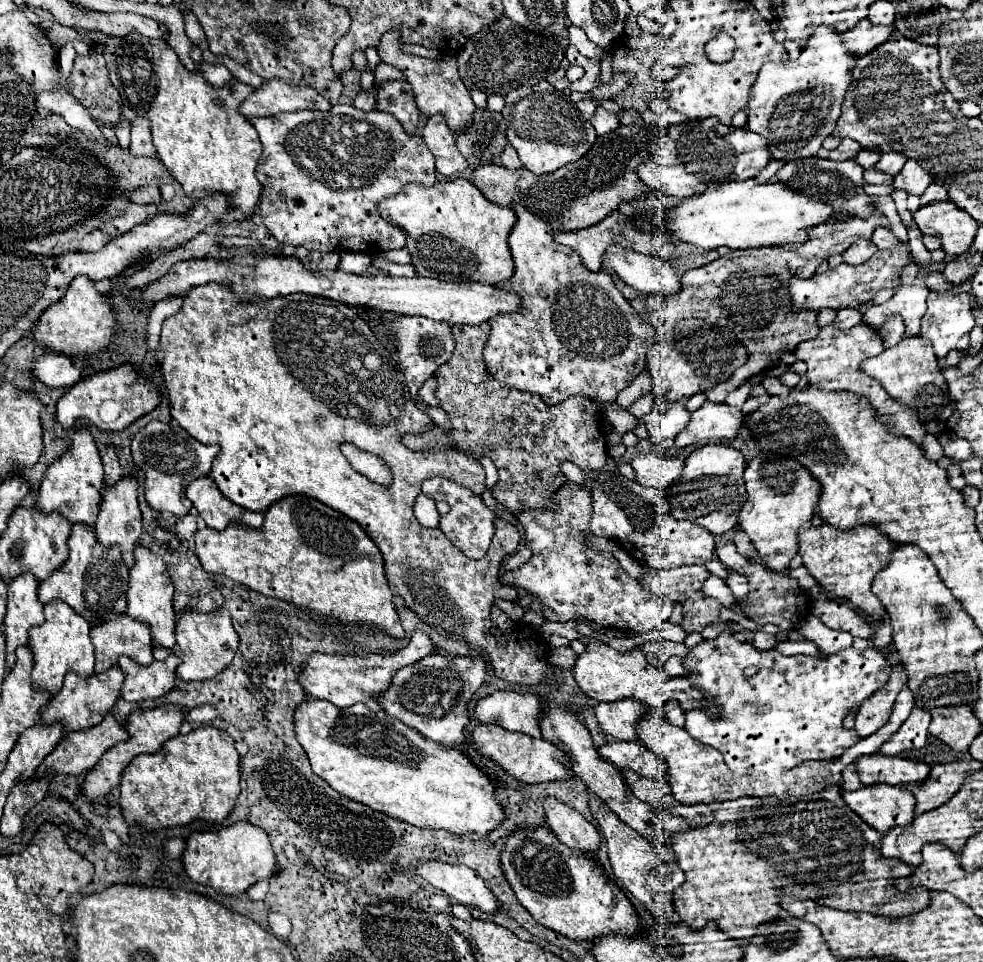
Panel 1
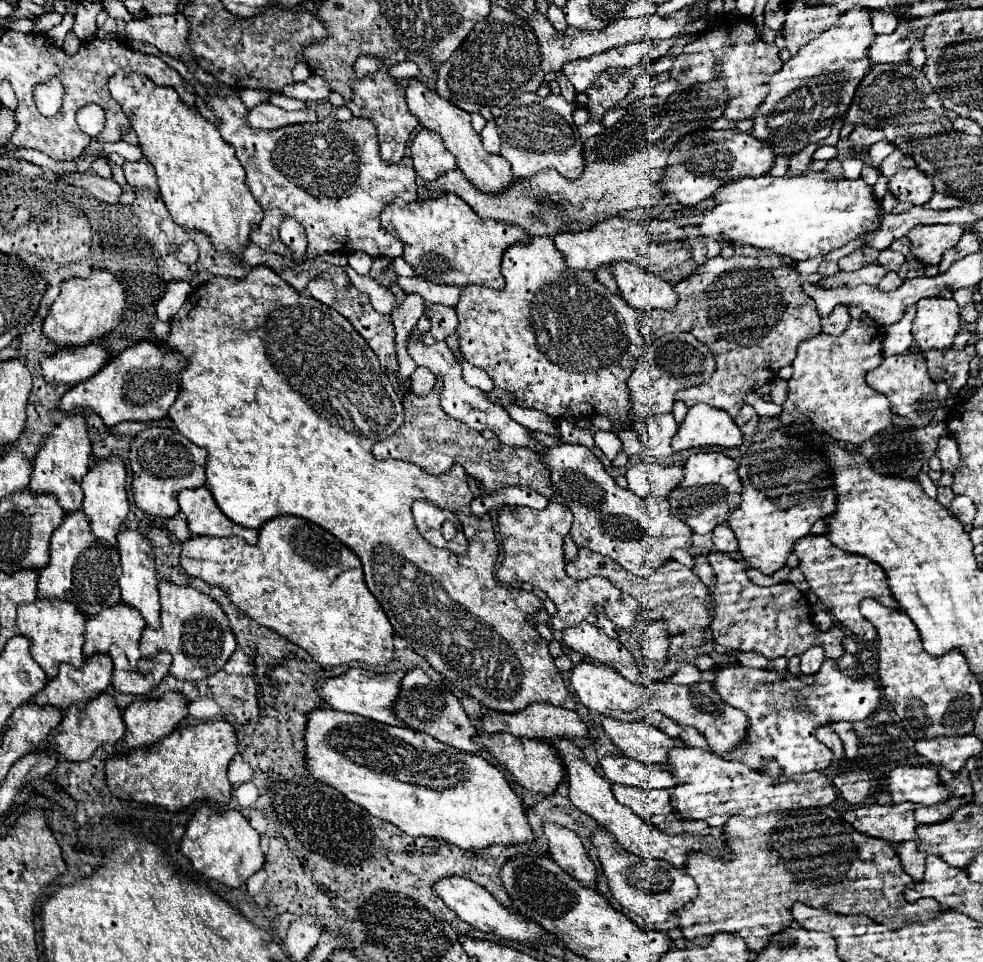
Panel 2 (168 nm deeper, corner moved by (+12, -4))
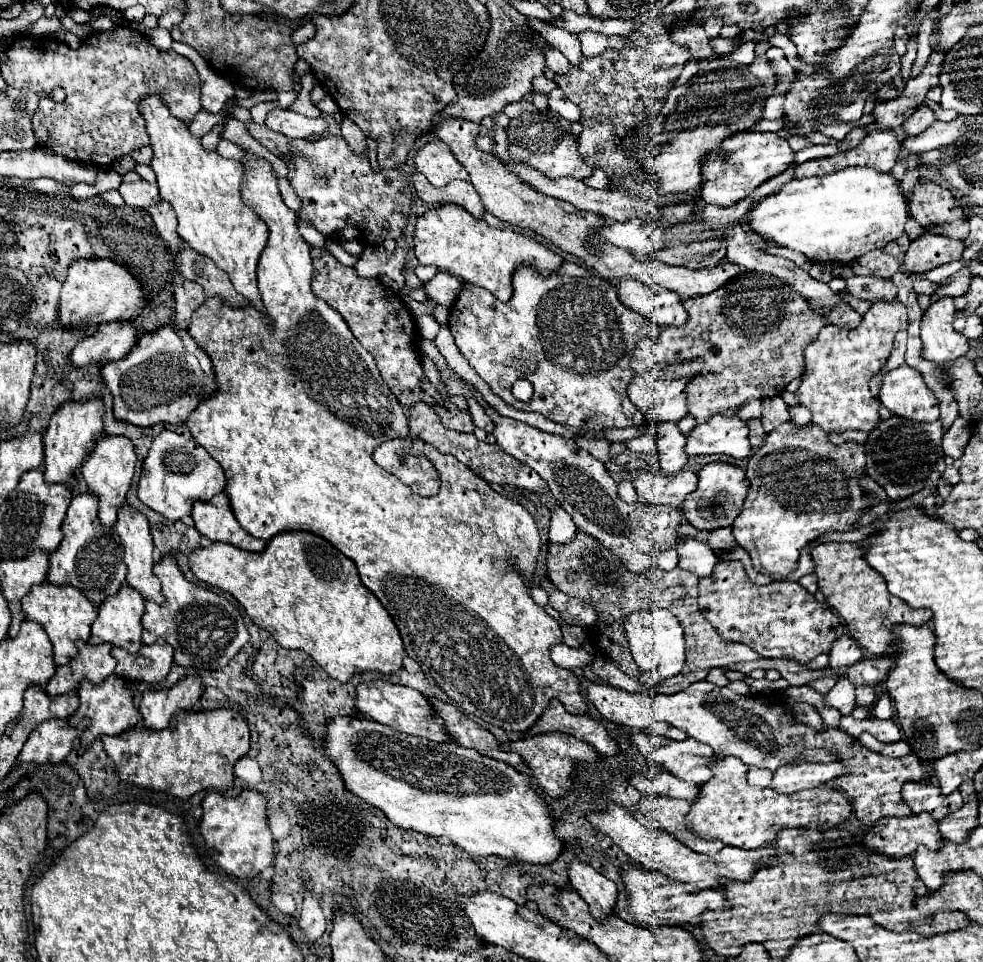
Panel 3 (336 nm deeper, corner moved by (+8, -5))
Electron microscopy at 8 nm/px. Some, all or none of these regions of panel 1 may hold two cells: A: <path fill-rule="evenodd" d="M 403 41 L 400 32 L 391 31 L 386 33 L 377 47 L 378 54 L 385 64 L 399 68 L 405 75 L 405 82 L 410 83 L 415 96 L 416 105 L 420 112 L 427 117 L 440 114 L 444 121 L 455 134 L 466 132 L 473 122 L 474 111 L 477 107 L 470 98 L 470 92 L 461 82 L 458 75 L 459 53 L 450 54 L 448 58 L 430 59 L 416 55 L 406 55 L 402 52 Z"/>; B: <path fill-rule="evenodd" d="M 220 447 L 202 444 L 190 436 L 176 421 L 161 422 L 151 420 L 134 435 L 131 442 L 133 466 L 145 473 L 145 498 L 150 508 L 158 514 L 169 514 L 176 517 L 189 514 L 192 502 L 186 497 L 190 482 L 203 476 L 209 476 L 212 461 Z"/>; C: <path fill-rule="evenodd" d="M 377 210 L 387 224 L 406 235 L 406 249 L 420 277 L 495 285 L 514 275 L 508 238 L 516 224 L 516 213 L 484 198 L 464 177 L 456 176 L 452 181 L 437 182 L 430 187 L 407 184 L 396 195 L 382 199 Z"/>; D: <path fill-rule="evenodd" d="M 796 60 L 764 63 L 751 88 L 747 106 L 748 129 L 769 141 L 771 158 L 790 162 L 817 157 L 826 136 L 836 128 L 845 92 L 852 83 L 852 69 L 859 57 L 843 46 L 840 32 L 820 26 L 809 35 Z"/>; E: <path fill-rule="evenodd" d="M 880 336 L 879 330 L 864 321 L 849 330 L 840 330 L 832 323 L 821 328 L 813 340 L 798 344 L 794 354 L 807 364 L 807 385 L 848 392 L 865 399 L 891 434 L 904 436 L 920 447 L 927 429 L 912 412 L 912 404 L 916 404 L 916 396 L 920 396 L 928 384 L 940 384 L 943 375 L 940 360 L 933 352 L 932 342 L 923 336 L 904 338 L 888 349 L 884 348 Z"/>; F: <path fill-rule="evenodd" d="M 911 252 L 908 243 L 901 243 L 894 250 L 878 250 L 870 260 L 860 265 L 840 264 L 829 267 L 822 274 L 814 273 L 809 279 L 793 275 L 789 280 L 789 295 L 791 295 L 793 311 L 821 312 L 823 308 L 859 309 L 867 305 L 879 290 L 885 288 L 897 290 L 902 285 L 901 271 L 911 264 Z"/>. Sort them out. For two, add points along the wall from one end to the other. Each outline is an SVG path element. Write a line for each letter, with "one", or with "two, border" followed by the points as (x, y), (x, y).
A: one
B: one
C: one
D: one
E: two, border (885, 349), (864, 359), (860, 368), (871, 375), (892, 398), (910, 409)
F: one

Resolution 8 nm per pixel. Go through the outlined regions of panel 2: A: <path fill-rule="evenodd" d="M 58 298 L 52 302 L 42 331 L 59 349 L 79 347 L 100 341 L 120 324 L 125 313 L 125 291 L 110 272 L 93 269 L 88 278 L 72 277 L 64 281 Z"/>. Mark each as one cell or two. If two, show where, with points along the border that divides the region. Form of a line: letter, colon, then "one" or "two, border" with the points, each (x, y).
A: one

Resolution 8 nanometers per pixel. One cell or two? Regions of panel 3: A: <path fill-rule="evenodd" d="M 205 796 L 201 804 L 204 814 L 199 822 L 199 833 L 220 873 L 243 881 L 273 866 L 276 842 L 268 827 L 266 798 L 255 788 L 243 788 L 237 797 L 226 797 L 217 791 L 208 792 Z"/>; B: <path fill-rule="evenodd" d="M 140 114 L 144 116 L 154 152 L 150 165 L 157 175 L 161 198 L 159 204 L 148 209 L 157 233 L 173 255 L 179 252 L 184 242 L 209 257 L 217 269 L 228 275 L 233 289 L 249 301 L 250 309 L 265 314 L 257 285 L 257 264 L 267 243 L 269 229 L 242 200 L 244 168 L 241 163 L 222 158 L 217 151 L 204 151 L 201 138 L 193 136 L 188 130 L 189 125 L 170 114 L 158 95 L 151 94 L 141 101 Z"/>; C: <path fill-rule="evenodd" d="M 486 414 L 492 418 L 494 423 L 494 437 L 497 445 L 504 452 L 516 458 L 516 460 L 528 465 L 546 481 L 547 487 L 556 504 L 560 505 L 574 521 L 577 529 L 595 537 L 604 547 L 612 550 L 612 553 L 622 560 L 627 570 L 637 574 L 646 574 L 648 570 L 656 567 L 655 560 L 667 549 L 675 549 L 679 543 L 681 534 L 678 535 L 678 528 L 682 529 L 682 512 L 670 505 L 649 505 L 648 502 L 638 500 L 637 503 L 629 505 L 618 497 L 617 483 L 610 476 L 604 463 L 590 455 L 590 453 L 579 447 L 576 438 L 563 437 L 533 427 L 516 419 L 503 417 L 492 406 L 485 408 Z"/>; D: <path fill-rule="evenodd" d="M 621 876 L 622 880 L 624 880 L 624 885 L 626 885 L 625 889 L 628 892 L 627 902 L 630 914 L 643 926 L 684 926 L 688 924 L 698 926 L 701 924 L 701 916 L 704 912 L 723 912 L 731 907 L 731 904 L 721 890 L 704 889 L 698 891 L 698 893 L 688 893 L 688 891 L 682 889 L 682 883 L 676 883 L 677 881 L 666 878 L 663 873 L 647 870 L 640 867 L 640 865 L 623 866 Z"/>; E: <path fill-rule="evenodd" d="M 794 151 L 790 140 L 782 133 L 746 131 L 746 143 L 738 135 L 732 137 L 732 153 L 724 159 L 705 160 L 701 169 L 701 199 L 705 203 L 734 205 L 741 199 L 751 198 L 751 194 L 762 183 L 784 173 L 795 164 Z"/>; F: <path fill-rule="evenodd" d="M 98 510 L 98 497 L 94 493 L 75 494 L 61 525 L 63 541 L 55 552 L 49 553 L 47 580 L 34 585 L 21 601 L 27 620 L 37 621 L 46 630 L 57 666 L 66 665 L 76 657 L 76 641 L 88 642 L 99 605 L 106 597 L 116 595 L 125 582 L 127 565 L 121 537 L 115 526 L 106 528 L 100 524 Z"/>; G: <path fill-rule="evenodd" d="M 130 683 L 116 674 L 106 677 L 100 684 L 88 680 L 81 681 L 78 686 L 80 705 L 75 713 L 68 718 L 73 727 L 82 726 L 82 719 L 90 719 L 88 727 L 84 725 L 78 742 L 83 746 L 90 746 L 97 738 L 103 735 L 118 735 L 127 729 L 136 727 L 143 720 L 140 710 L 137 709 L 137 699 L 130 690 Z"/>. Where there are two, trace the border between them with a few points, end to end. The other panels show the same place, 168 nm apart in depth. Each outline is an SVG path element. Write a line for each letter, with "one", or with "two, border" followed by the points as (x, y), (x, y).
A: one
B: two, border (161, 200), (164, 200), (174, 211), (176, 232), (182, 241)
C: one
D: one
E: one
F: two, border (47, 580), (54, 584), (72, 584), (76, 586), (97, 607)
G: one

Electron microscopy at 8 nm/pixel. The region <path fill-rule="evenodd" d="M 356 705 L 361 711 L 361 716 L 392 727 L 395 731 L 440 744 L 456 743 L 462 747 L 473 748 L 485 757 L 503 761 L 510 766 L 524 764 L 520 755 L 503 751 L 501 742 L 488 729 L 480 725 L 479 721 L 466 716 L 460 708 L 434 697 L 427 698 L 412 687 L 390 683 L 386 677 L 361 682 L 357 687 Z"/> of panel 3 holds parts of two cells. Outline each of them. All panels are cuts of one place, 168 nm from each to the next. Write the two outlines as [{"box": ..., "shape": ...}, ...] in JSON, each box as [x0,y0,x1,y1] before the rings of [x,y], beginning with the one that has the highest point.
[{"box":[356,677,455,744],"shape":[[[386,677],[361,682],[357,687],[356,705],[361,711],[361,716],[381,723],[381,725],[392,727],[395,731],[440,744],[455,743],[444,727],[444,720],[436,714],[429,698],[412,687],[390,683]]]},{"box":[429,697,524,766],"shape":[[[429,697],[429,700],[436,714],[444,720],[444,727],[457,745],[476,749],[481,755],[503,761],[510,766],[524,764],[520,755],[503,751],[501,742],[488,729],[480,725],[479,721],[466,716],[460,708],[434,697]]]}]

